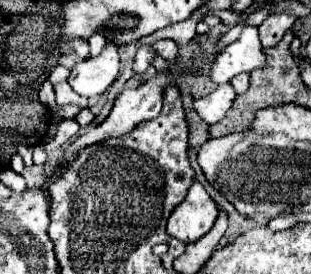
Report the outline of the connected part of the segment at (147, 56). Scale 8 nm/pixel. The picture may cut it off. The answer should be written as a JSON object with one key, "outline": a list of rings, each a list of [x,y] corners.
{"outline":[[[139,45],[137,57],[135,57],[135,63],[133,63],[133,71],[143,73],[153,63],[153,55],[155,55],[155,51],[153,51],[151,45]]]}

